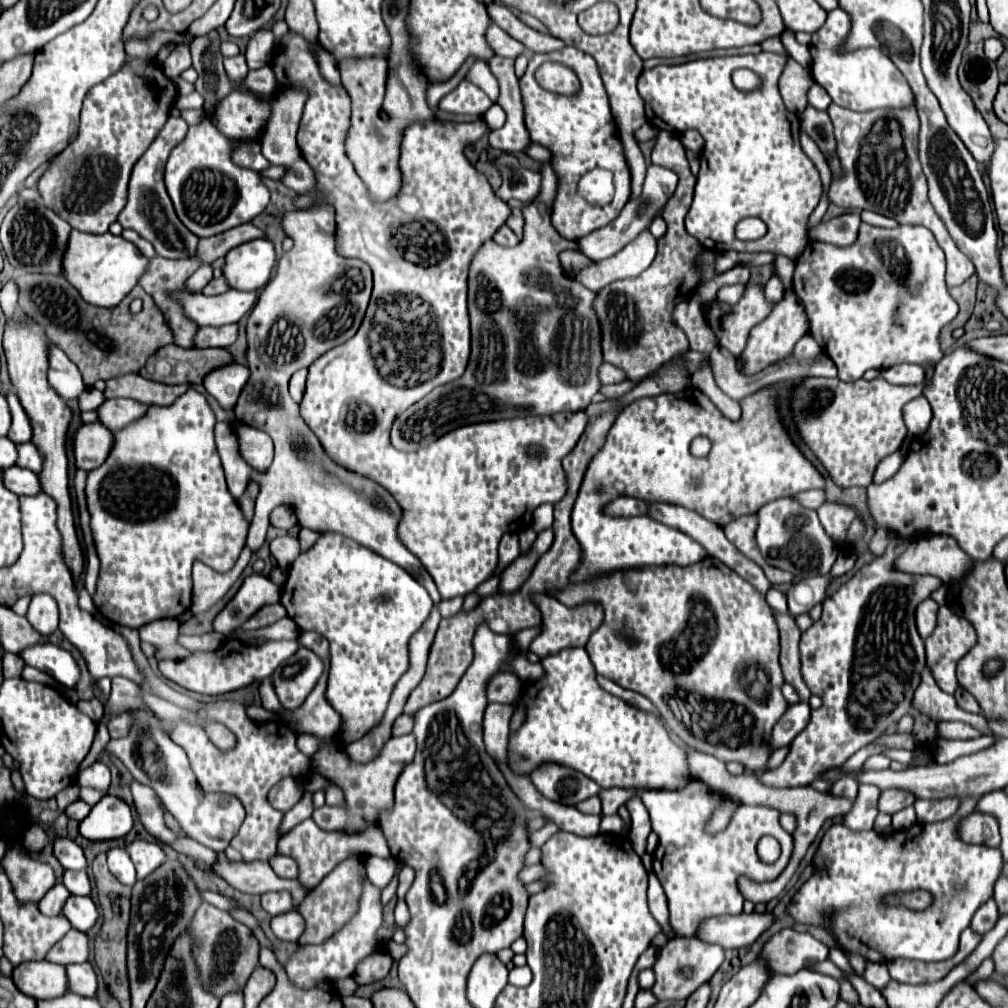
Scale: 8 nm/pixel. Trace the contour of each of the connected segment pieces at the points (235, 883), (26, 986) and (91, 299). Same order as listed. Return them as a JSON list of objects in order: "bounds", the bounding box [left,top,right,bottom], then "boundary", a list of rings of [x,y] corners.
[{"bounds":[214,853,308,907],"boundary":[[[216,853],[214,873],[222,877],[230,887],[242,893],[268,893],[268,891],[290,891],[294,897],[294,907],[306,897],[308,889],[298,885],[296,879],[280,879],[266,861],[230,861],[224,853]]]},{"bounds":[12,961,66,999],"boundary":[[[48,961],[20,963],[12,971],[14,985],[32,999],[54,999],[66,993],[66,969]]]},{"bounds":[62,231,148,307],"boundary":[[[72,231],[62,259],[62,277],[72,283],[72,287],[78,287],[78,293],[86,303],[98,307],[114,307],[138,283],[138,275],[142,275],[146,263],[148,259],[138,253],[138,249],[124,237],[114,237],[112,233],[92,235]]]}]

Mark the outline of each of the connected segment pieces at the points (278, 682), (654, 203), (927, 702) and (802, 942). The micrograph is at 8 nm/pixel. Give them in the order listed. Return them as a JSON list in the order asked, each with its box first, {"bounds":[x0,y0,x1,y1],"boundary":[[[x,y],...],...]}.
[{"bounds":[272,647,322,709],"boundary":[[[300,647],[290,659],[276,667],[272,673],[272,685],[286,709],[300,707],[308,693],[314,689],[318,677],[322,675],[322,661],[310,649]]]},{"bounds":[580,165,678,259],"boundary":[[[650,165],[648,171],[646,171],[646,181],[644,181],[644,187],[642,187],[642,195],[640,199],[630,199],[626,203],[626,207],[620,211],[620,215],[606,227],[602,229],[596,229],[592,231],[590,235],[582,237],[580,239],[580,247],[582,251],[590,257],[590,259],[606,259],[618,251],[622,251],[630,241],[634,241],[640,231],[648,229],[652,219],[660,213],[660,209],[668,203],[668,199],[672,197],[672,193],[676,191],[676,185],[678,185],[678,175],[670,169],[664,169],[664,167],[658,167],[658,165]]]},{"bounds":[912,669,996,737],"boundary":[[[928,669],[922,673],[922,683],[914,693],[912,705],[915,708],[919,708],[921,713],[927,715],[936,723],[938,721],[964,721],[964,723],[970,723],[972,727],[976,727],[982,735],[996,737],[990,731],[988,721],[984,717],[968,713],[968,711],[962,711],[956,705],[956,699],[952,695],[942,693],[942,689],[936,687],[936,681],[930,675]]]},{"bounds":[760,929,828,975],"boundary":[[[782,929],[774,937],[770,937],[760,957],[768,961],[768,969],[772,975],[792,975],[794,971],[828,959],[828,947],[808,933]]]}]

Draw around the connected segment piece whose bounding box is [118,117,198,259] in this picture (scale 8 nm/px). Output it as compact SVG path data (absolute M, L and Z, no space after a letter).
M176 117L168 119L168 123L164 125L156 141L148 147L148 151L134 165L132 175L130 175L130 185L128 185L128 203L118 217L124 229L134 229L140 237L144 237L146 241L154 245L160 257L166 257L166 259L184 259L186 255L194 255L196 245L198 245L198 237L190 233L182 225L182 221L176 217L172 201L164 187L164 165L168 161L170 151L186 137L186 131L188 131L188 125L184 119L176 119Z

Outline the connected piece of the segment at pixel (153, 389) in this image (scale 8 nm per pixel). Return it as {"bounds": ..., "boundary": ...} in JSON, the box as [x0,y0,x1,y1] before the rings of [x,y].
{"bounds":[104,373,206,405],"boundary":[[[136,373],[112,377],[106,381],[104,397],[126,397],[140,401],[144,405],[172,405],[180,395],[184,395],[188,389],[198,389],[200,393],[206,393],[202,385],[164,385],[156,381],[148,381]]]}

